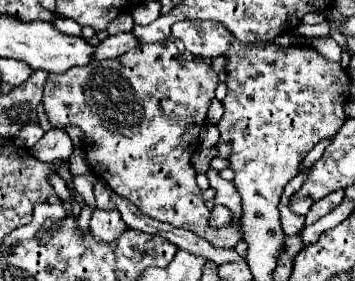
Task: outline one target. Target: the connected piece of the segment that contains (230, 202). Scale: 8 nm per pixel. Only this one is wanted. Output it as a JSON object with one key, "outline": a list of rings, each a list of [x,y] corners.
{"outline":[[[208,170],[208,180],[210,180],[210,186],[216,190],[216,196],[214,196],[214,202],[216,204],[220,204],[220,206],[226,206],[226,208],[230,208],[233,212],[233,222],[237,222],[241,215],[241,198],[238,194],[236,188],[234,188],[234,184],[232,182],[228,182],[228,180],[222,180],[220,176],[218,176],[218,172],[216,170]]]}

